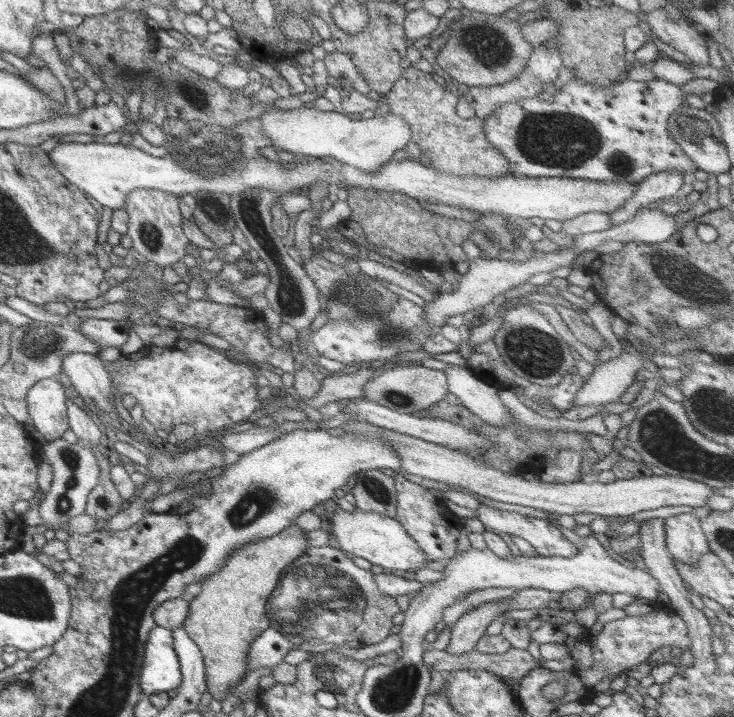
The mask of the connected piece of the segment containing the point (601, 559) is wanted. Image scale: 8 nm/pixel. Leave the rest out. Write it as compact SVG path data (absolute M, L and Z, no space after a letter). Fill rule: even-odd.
M593 534L582 539L582 550L571 558L510 556L502 559L493 555L490 550L478 551L472 548L468 552L456 552L450 562L446 562L442 580L426 584L420 589L420 593L410 600L398 634L402 641L402 657L398 658L396 666L422 666L425 653L423 644L426 639L432 638L441 626L444 609L460 602L461 598L467 598L470 594L487 588L513 588L516 592L524 588L538 588L559 596L570 590L585 590L590 595L598 592L612 595L628 594L653 603L660 592L660 584L656 583L646 570L641 566L627 568L613 560Z

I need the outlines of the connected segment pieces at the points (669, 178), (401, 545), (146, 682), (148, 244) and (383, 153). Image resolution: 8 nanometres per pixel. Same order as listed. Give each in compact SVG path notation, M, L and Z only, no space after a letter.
M664 171L644 178L636 186L634 197L624 201L618 210L609 213L611 226L630 220L648 204L675 199L684 184L684 174L674 171Z
M332 508L327 516L325 526L330 534L330 539L341 552L350 557L367 560L372 565L381 566L385 571L414 571L418 572L432 563L426 561L424 551L410 534L395 520L383 514L366 512L355 509L353 512L343 511L341 508Z
M156 625L147 638L138 685L144 695L176 689L181 682L173 632Z
M134 190L126 196L123 209L128 213L127 234L134 250L164 267L183 260L189 240L182 230L184 218L178 206L178 195L160 190Z
M299 107L294 110L270 110L259 117L262 123L262 133L270 139L271 145L277 150L292 152L295 156L312 158L334 158L339 164L353 166L366 174L376 172L393 160L396 150L402 150L411 140L410 125L397 115L390 115L385 111L378 112L369 120L352 120L344 113L322 112L309 107Z

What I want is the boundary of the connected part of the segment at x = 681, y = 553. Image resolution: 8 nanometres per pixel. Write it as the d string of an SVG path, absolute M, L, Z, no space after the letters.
M674 515L664 519L665 546L674 562L696 564L710 551L701 530L701 518L695 515Z

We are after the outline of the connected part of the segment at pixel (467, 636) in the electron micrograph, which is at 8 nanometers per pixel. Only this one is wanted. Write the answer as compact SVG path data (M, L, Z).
M512 598L486 602L476 609L464 614L453 624L449 643L445 648L448 654L460 656L475 648L479 638L485 633L487 626L496 618L506 614L506 606Z

